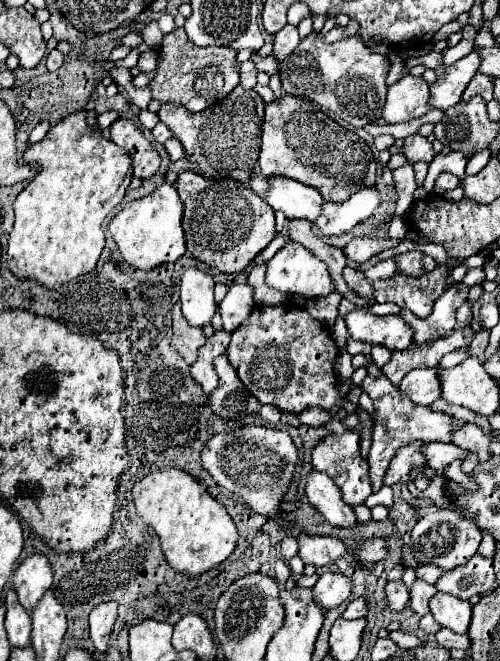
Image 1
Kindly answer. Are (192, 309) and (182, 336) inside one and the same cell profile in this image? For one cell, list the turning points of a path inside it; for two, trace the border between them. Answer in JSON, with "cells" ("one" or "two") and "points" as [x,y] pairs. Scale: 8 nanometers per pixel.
{"cells":"two","points":[[180,301],[183,316],[185,316],[187,322],[189,322],[191,326],[196,326],[203,329]]}

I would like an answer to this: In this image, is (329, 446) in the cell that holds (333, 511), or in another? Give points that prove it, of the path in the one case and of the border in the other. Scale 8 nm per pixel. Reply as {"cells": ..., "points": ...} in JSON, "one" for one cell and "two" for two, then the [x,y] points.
{"cells":"two","points":[[312,469],[326,472],[326,475],[329,475],[330,479],[333,479],[333,482],[337,484],[338,489],[341,489],[343,500],[353,507]]}

